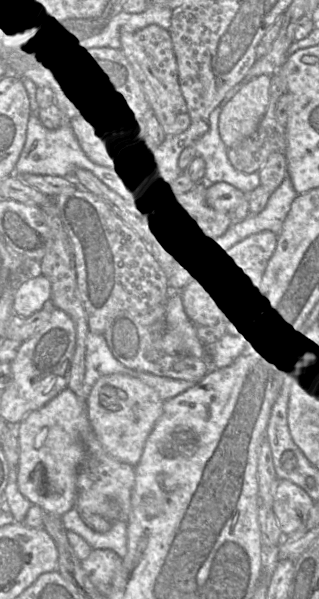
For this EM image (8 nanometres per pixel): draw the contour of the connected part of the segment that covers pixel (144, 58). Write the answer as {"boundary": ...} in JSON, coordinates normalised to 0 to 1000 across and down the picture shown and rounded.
{"boundary":[[[467,42],[376,60],[376,83],[411,107],[451,157],[467,199],[489,205],[517,227],[564,224],[589,215],[602,200],[571,159],[555,100],[530,52]]]}

